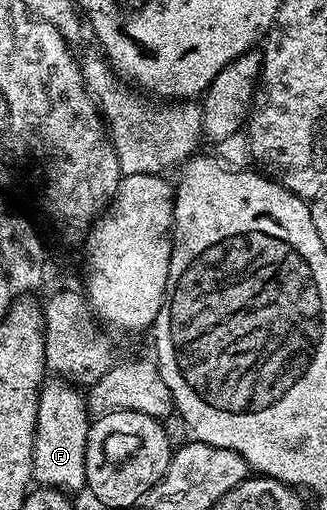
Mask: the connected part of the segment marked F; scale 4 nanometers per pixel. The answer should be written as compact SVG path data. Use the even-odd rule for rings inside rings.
M51 379L41 389L33 442L33 477L43 487L67 493L82 490L86 477L86 439L91 416L84 394L66 380Z

